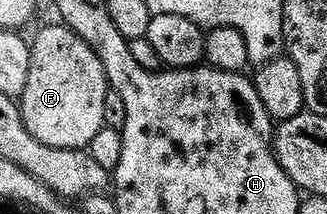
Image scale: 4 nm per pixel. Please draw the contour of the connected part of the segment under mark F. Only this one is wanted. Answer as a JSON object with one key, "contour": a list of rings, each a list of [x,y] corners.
{"contour":[[[56,25],[56,27],[43,27],[35,35],[35,43],[30,44],[30,67],[27,70],[27,79],[24,82],[21,94],[21,110],[23,112],[23,123],[27,127],[33,137],[37,137],[37,141],[41,141],[41,145],[49,145],[50,147],[57,147],[59,149],[73,149],[78,151],[86,148],[91,142],[91,136],[95,134],[96,124],[91,124],[94,119],[97,119],[97,113],[103,110],[103,99],[106,98],[109,84],[107,82],[107,74],[101,65],[101,61],[97,57],[97,53],[93,49],[89,49],[89,45],[85,41],[81,41],[81,37],[77,37],[67,27]]]}

